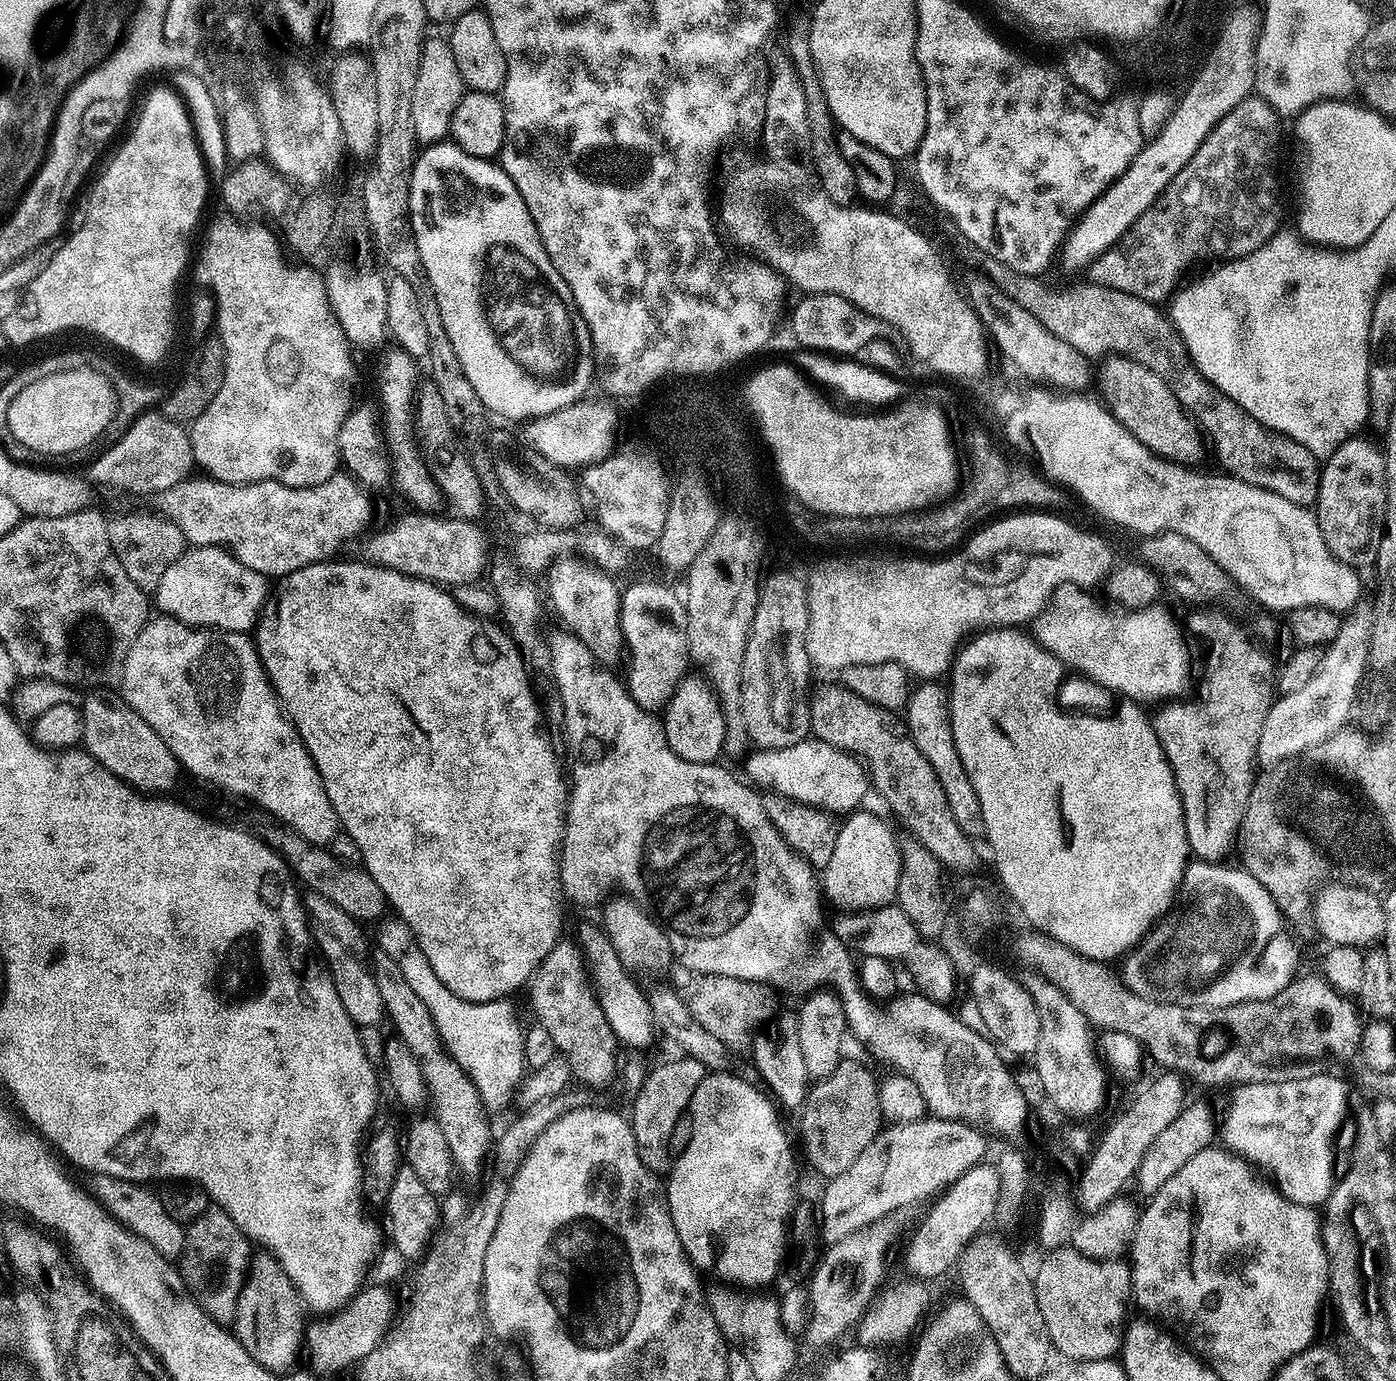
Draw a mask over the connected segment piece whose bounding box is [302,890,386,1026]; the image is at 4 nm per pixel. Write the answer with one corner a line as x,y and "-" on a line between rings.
305,891
302,903
315,947
326,961
327,971
338,990
338,998
342,998
342,1006
346,1006
346,1014
350,1014
350,1018
357,1026
379,1025
385,1019
386,1013
382,998
378,994
378,986
372,977
369,949
367,947
364,949
364,936
360,933
361,925
354,917
344,913
334,902
320,893

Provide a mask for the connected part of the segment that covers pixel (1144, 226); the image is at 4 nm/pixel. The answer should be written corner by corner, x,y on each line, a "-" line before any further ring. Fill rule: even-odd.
1259,98
1243,100
1234,111
1230,114
1226,114
1226,118
1219,120
1214,126
1214,130
1210,130
1210,134
1202,142
1202,146
1196,157
1172,179
1170,186
1157,198
1152,209
1137,218
1132,229
1130,229
1114,247
1108,249
1107,252
1103,252
1103,254
1098,256
1096,261
1091,264
1091,283
1101,284
1114,290
1122,290
1122,294
1134,294
1134,298
1142,298
1143,300
1151,300
1153,302
1161,302
1160,300
1164,299
1164,301
1167,301
1169,297
1177,291
1178,285
1181,283
1180,275
1182,275
1203,252
1228,252
1232,248
1232,252
1228,253
1231,253
1233,257
1248,256
1254,250
1261,248
1270,237
1275,236
1277,232
1281,231
1280,200
1276,197
1276,143
1280,140
1280,128
1276,125
1276,120
1278,121
1278,114
1275,110
1273,110
1268,103

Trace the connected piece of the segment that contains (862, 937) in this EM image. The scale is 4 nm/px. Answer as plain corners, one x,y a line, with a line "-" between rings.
898,906
844,910
836,921
831,921
830,927
848,949
861,957
877,956
889,962
903,962
911,973
915,987
920,987
917,989
928,999
948,1002
951,998
958,980
958,973
952,967
951,959
935,943
920,936
910,918
906,918
906,914

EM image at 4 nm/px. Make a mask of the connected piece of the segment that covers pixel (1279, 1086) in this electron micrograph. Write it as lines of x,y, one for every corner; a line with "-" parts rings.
1325,1074
1315,1076
1314,1078
1298,1078
1294,1082
1237,1084
1231,1089
1232,1097
1228,1100
1228,1109
1224,1112
1224,1121
1220,1120
1218,1124
1219,1139
1224,1139
1222,1144
1228,1152
1239,1157
1241,1160
1247,1161
1248,1164
1255,1166
1261,1173
1269,1172
1269,1174
1273,1176
1271,1179
1278,1185
1280,1195
1284,1196
1291,1204
1301,1204
1303,1208
1323,1205
1325,1201
1327,1201
1328,1196
1332,1193
1332,1185
1334,1183
1334,1145
1340,1129
1343,1128
1346,1123
1346,1117
1344,1117
1344,1115
1348,1112
1348,1090
1338,1077
1332,1075
1333,1074

